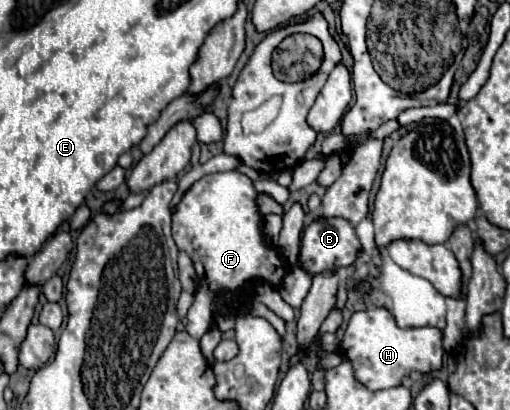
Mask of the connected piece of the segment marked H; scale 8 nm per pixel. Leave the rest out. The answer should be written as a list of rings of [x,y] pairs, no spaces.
[[[382,306],[354,312],[342,334],[338,350],[352,364],[354,378],[368,390],[386,390],[392,386],[400,386],[402,380],[412,372],[430,374],[434,370],[440,370],[444,358],[440,328],[400,328],[394,316]]]

